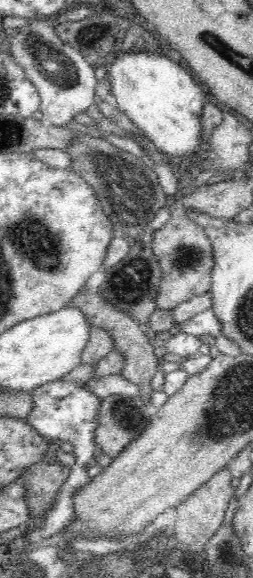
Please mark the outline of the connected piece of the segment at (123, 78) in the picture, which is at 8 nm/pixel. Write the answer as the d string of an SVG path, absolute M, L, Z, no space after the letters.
M119 51L109 58L106 69L118 107L140 128L145 141L153 142L172 161L203 149L200 114L208 100L201 85L185 68L163 54Z

